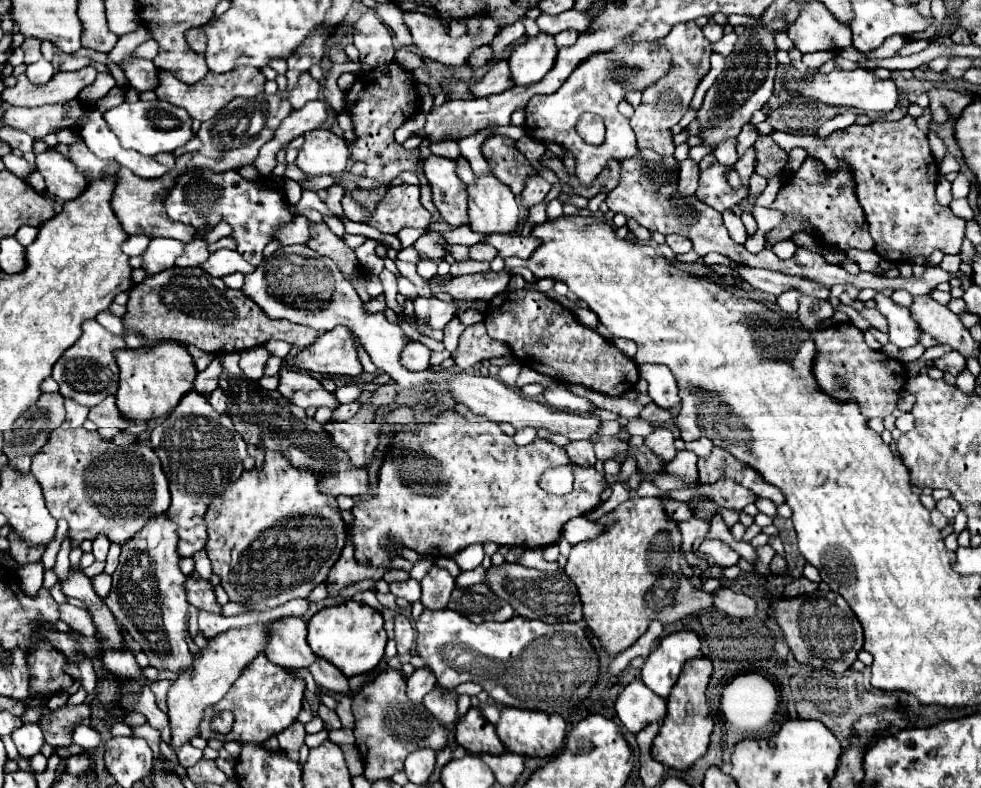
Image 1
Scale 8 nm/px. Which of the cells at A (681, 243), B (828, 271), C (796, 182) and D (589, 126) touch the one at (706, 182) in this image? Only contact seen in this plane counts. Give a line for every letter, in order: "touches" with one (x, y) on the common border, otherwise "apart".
A: apart
B: touches (707, 204)
C: apart
D: apart

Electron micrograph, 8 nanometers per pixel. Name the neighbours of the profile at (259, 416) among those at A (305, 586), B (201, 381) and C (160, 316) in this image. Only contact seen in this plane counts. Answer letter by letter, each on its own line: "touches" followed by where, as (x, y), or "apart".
A: touches (305, 466)
B: touches (221, 369)
C: touches (227, 352)

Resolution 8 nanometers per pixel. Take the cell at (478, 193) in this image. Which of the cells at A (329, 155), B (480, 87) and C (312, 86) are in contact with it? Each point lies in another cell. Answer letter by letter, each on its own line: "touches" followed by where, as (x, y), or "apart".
A: apart
B: apart
C: apart

